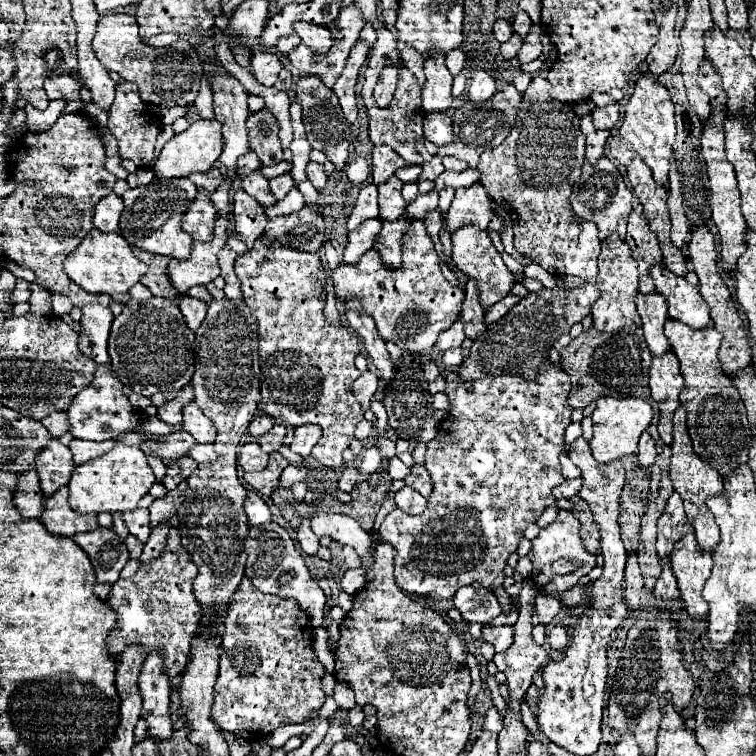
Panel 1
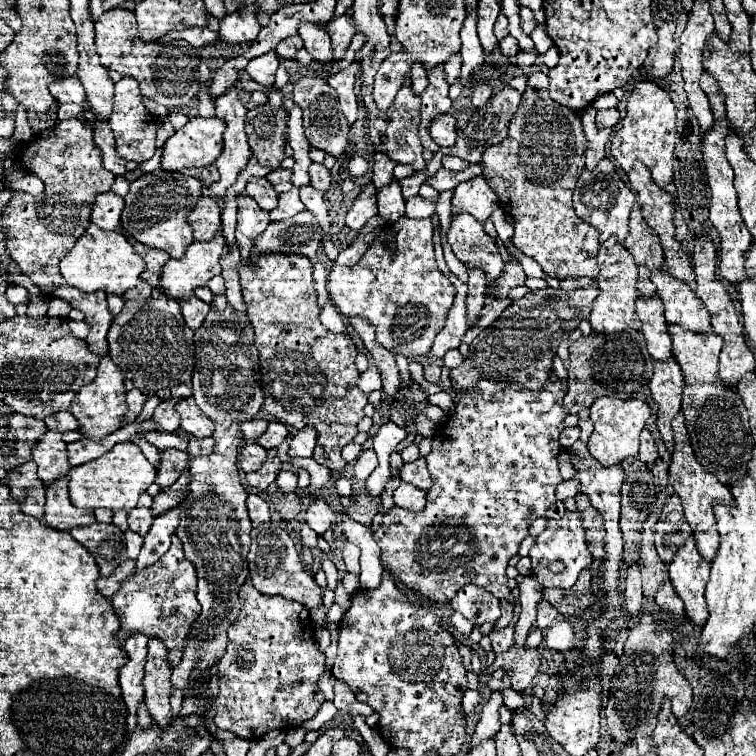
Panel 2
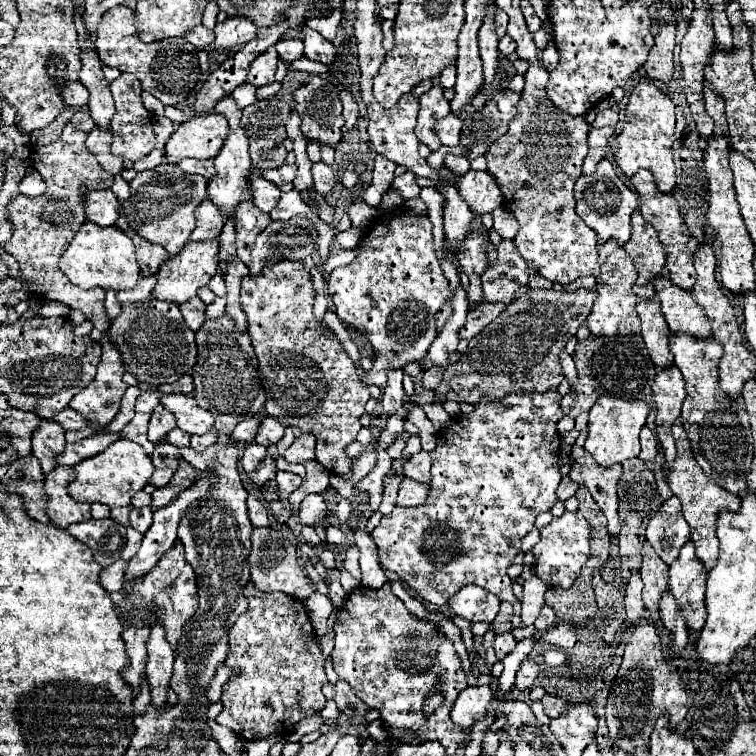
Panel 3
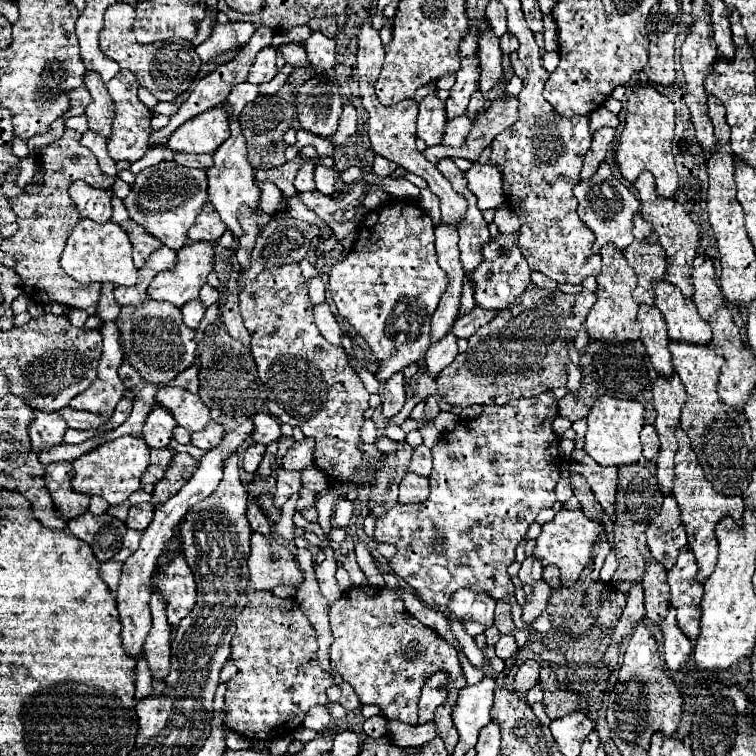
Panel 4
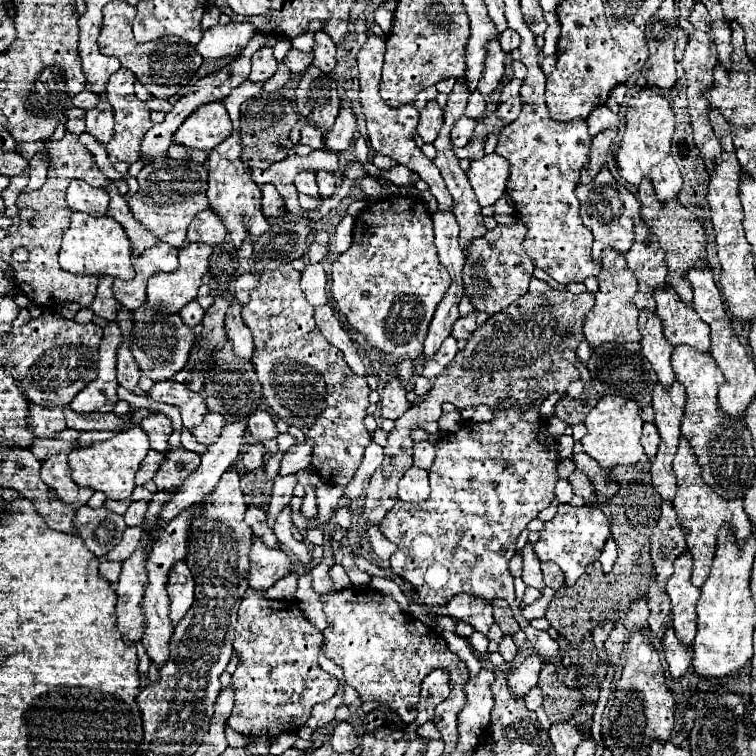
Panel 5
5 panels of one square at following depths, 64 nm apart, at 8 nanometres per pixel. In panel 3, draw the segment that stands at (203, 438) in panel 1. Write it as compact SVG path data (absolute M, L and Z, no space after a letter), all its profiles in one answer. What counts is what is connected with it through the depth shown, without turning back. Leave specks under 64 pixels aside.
M166 394L162 396L162 404L178 418L178 428L188 434L206 434L214 426L214 418L210 412L202 410L192 396L184 394Z

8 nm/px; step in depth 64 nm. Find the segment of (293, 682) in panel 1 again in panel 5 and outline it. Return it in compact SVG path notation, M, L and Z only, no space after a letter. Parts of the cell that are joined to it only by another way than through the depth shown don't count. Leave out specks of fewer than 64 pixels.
M246 590L240 610L238 626L234 636L234 652L238 656L238 668L232 674L234 688L234 710L226 724L238 734L248 738L276 738L280 734L292 734L302 728L310 716L314 704L326 702L334 696L338 688L336 676L324 672L318 664L318 650L322 644L322 634L310 624L294 600L270 600L264 592Z

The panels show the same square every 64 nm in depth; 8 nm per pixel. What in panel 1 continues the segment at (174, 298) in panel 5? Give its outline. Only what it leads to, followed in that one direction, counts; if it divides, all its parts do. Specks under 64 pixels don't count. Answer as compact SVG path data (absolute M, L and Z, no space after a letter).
M218 216L214 226L214 238L210 242L194 241L188 260L170 260L170 280L180 294L186 294L186 290L190 290L196 284L208 284L220 276L218 250L226 244L226 238L228 222L224 216Z

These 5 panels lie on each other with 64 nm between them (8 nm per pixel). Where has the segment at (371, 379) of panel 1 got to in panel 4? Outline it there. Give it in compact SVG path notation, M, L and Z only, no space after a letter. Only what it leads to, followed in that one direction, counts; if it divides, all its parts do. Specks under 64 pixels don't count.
M392 200L378 210L368 212L358 222L358 240L346 260L336 262L328 274L328 290L338 308L338 314L352 324L372 348L378 368L374 372L378 382L386 382L394 372L400 372L412 362L418 362L430 346L430 318L438 308L440 296L448 286L444 270L436 262L434 224L430 216L410 200Z

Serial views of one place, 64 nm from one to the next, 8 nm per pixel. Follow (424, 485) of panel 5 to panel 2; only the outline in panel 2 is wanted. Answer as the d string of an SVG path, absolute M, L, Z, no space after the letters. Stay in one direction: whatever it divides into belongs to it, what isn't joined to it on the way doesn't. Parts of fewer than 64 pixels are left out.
M402 482L394 490L394 504L400 508L406 508L406 510L424 510L426 494L422 494L422 490L418 490L416 486Z

